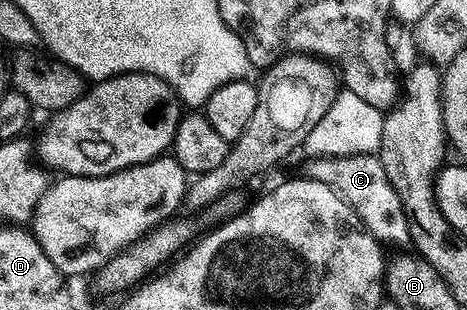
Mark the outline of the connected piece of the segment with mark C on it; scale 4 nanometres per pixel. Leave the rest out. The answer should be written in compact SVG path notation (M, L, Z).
M377 155L368 156L315 156L305 161L305 175L316 182L324 182L335 192L338 197L358 215L360 222L379 242L394 242L396 244L406 244L410 239L408 230L408 218L404 214L404 206L400 206L400 194L392 190L392 182L388 182L388 174L384 174L384 166L379 162Z

